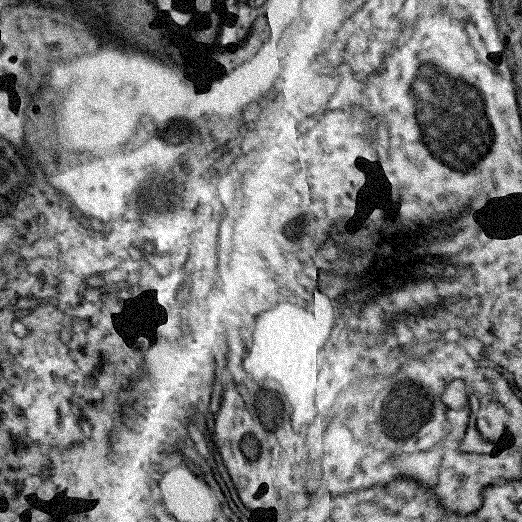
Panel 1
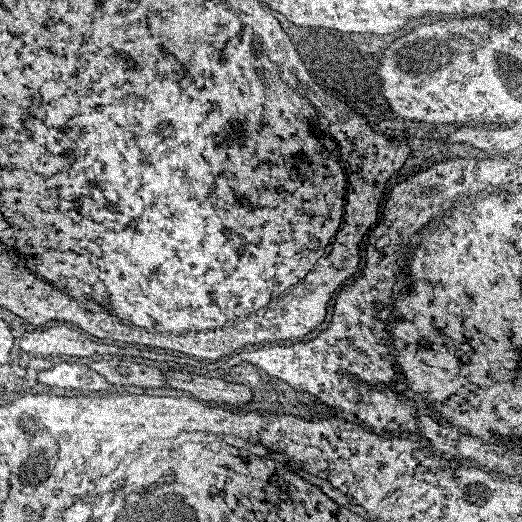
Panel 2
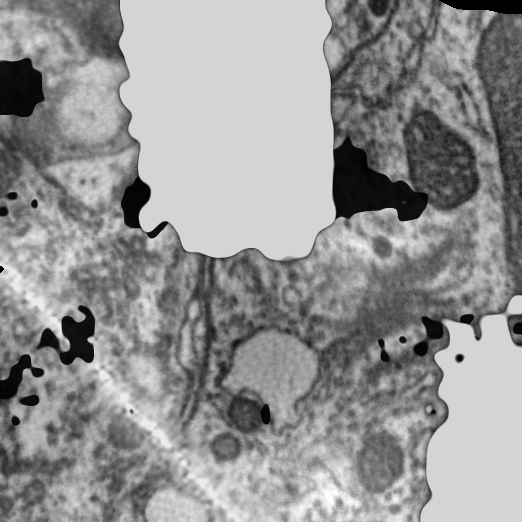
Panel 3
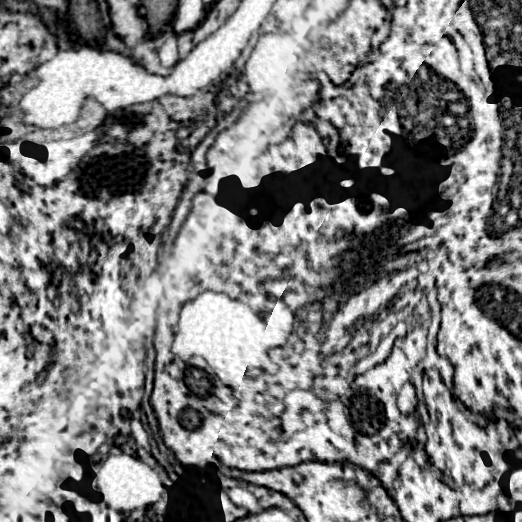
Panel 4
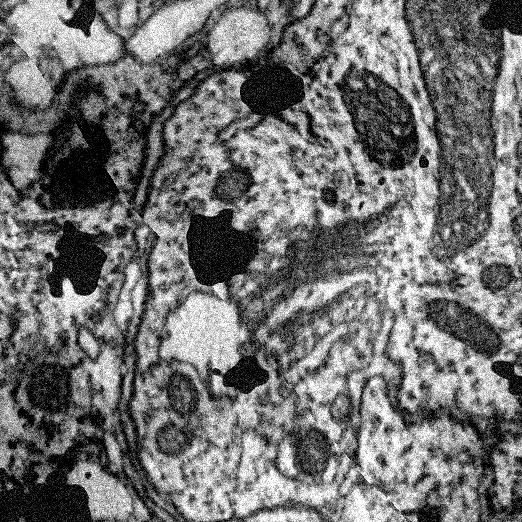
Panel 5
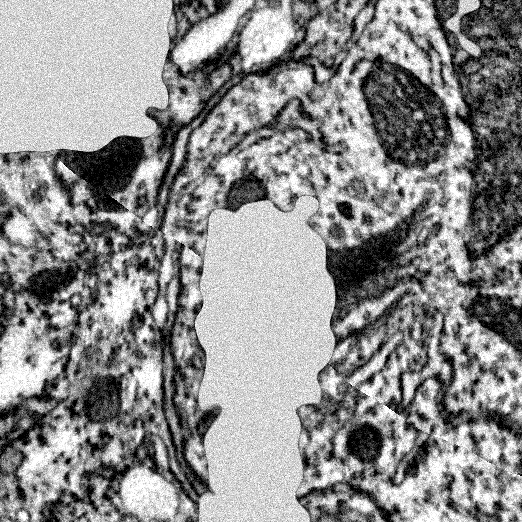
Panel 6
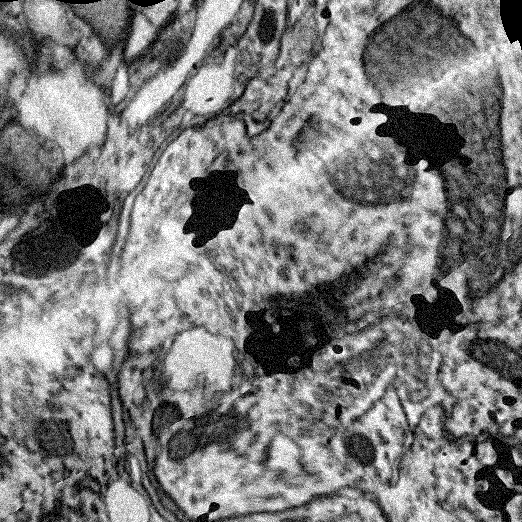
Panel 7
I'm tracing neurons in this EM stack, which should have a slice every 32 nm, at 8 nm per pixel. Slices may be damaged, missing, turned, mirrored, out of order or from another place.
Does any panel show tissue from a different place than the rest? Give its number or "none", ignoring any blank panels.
2

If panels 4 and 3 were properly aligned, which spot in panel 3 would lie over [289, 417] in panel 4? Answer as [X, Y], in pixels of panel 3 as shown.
[302, 475]

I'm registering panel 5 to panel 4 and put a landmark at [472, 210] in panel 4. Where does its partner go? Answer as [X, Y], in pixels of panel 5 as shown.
[419, 226]

